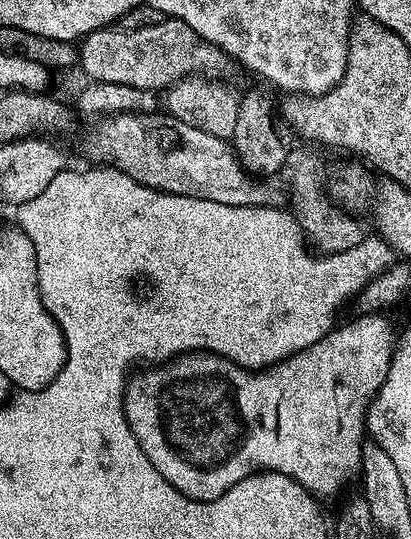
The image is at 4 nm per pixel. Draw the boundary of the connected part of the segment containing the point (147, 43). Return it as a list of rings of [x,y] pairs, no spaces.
[[[169,18],[160,22],[160,26],[144,26],[144,30],[120,32],[109,27],[89,32],[80,41],[78,64],[87,81],[132,86],[152,93],[188,76],[226,78],[236,68],[235,61],[216,45],[202,40],[184,22]]]

